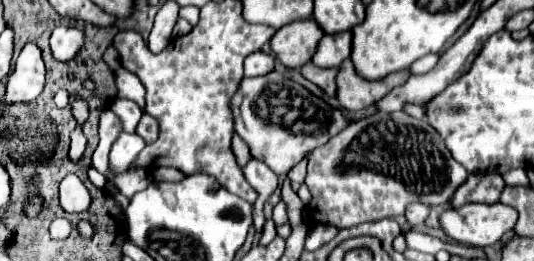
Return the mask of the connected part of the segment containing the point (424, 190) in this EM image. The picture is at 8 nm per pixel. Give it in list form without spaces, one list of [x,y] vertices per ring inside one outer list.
[[[402,110],[390,114],[374,112],[362,120],[352,122],[340,134],[330,138],[324,146],[312,150],[306,176],[306,186],[312,194],[312,200],[306,206],[306,214],[312,222],[326,220],[326,224],[330,226],[352,228],[364,222],[400,216],[410,202],[422,202],[428,206],[448,204],[464,178],[468,178],[468,170],[452,158],[440,134],[432,130],[426,120],[416,120]]]

